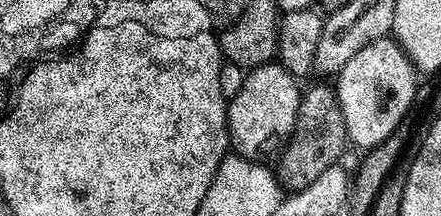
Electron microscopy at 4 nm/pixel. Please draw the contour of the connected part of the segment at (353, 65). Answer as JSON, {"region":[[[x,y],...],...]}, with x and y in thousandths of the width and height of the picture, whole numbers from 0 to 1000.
{"region":[[[878,167],[816,222],[762,352],[766,477],[780,519],[785,630],[819,685],[859,676],[914,579],[921,523],[948,435],[950,329],[891,171]]]}

